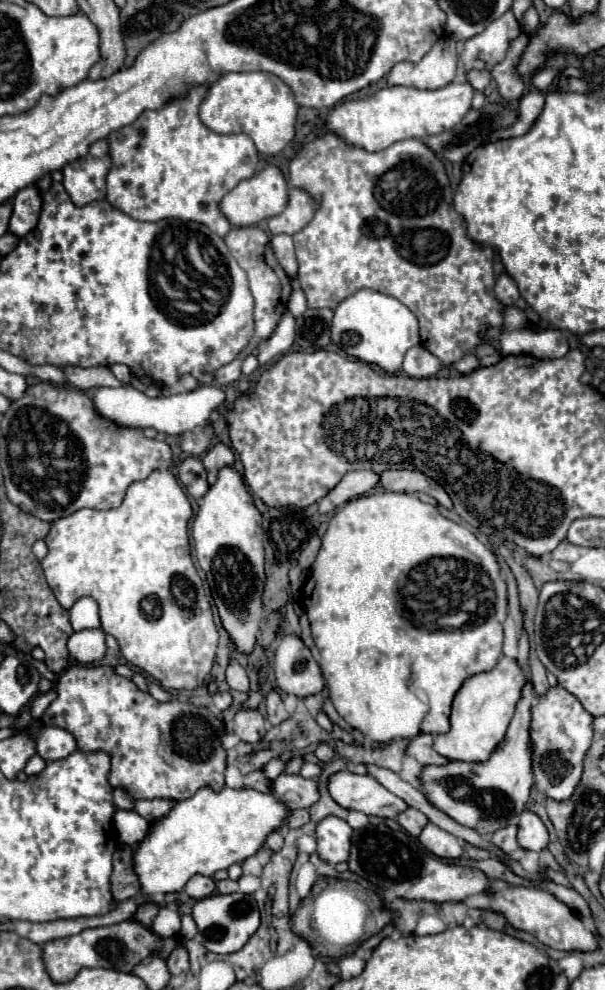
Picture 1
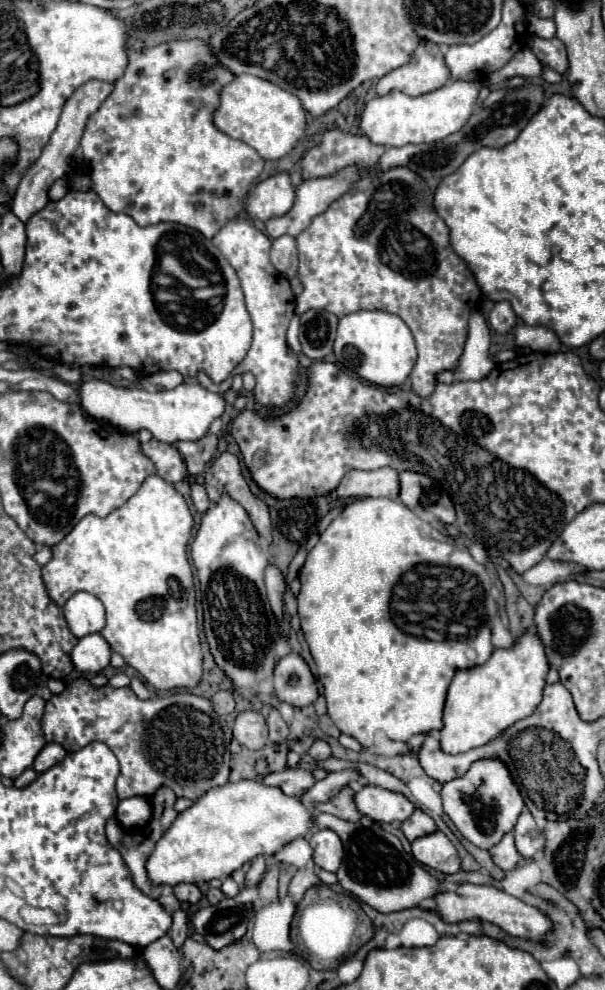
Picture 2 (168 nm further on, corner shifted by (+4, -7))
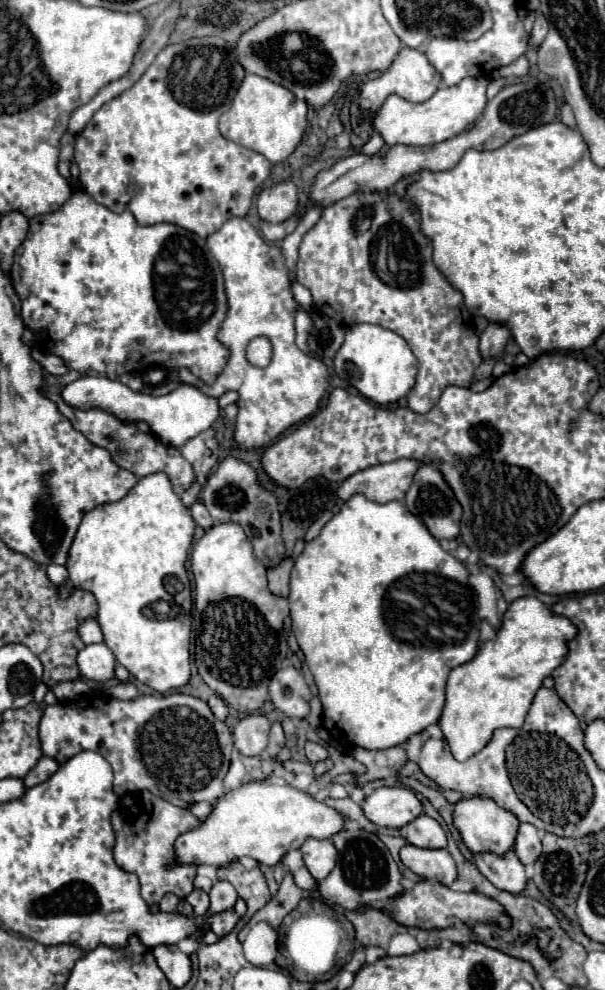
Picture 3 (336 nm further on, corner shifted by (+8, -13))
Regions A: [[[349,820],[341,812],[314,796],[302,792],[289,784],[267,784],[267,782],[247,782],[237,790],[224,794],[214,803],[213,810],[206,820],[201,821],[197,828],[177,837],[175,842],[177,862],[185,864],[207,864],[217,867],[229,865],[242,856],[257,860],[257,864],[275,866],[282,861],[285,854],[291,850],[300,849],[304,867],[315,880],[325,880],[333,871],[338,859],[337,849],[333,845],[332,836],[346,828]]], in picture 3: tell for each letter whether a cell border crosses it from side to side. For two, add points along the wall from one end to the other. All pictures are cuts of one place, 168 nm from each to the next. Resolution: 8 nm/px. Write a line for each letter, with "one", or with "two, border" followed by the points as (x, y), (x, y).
A: two, border (331, 839), (309, 837), (300, 846), (300, 849)

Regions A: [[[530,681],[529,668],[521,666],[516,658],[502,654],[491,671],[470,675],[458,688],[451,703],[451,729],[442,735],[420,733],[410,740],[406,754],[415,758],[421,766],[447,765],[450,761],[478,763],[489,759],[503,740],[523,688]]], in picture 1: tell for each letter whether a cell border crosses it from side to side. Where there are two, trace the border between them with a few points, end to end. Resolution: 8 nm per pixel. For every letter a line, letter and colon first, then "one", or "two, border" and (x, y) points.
A: two, border (434, 735), (431, 745), (450, 760)

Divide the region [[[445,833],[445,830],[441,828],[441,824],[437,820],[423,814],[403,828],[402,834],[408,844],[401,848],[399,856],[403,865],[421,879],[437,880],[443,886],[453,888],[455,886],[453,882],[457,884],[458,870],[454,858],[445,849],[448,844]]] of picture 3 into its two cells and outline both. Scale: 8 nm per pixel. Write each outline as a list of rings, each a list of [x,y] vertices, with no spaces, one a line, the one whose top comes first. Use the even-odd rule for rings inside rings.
[[[425,814],[411,821],[402,830],[409,844],[431,850],[447,848],[448,839],[445,833],[437,820]]]
[[[405,844],[399,852],[400,860],[421,879],[437,882],[453,888],[457,884],[458,870],[451,854],[446,849],[427,849]]]

